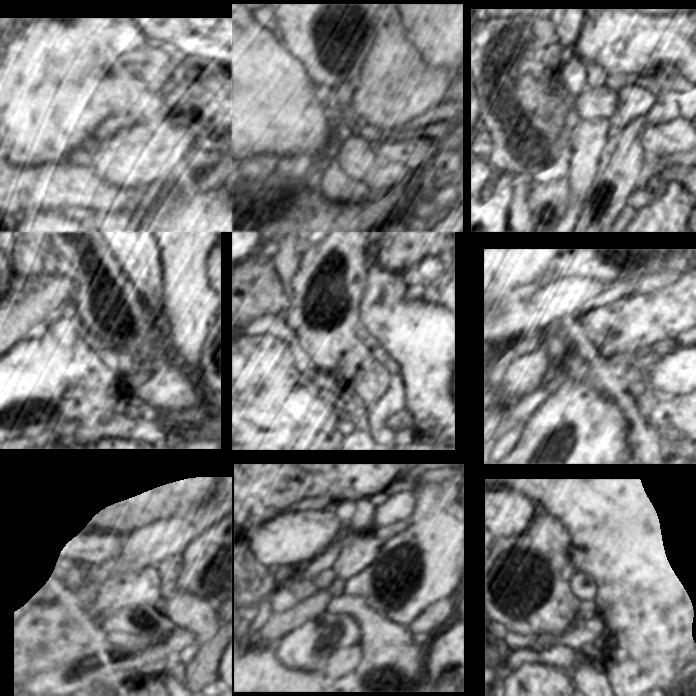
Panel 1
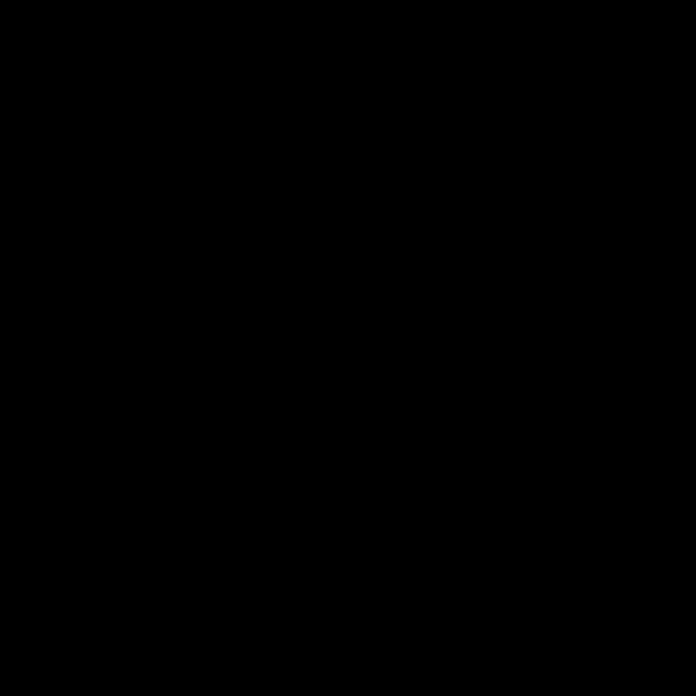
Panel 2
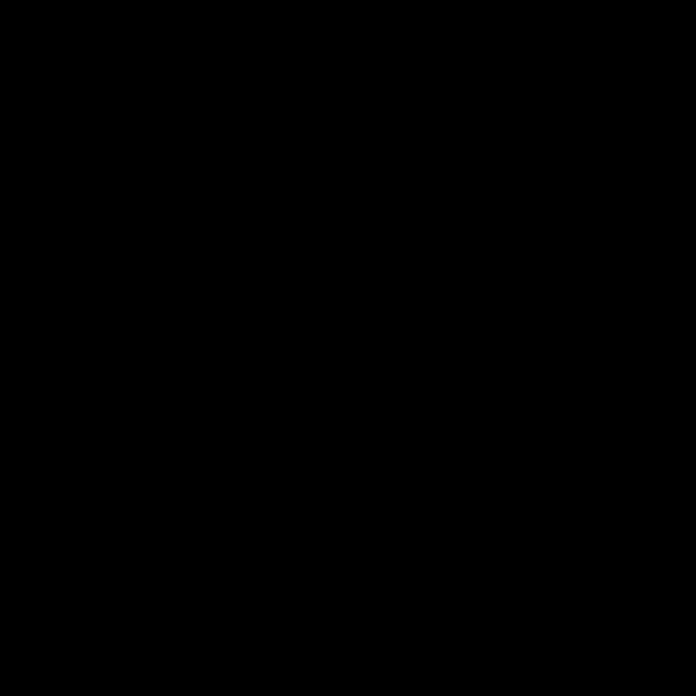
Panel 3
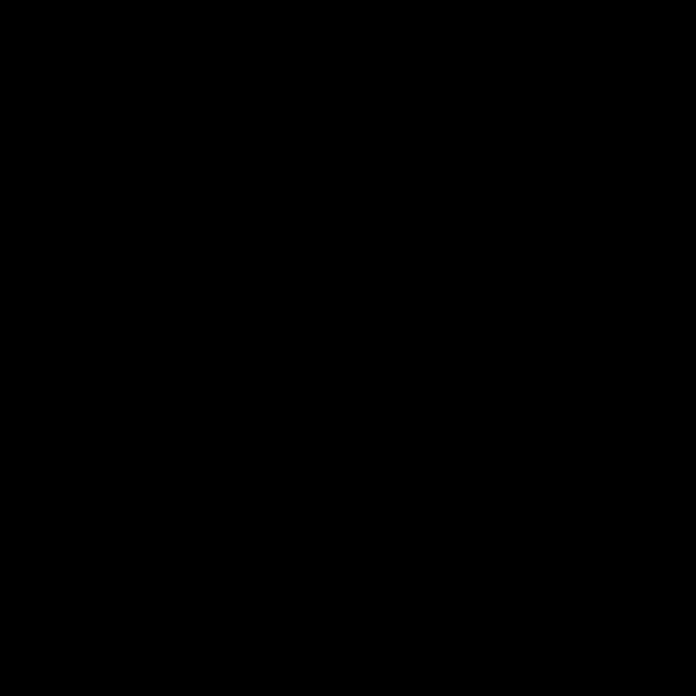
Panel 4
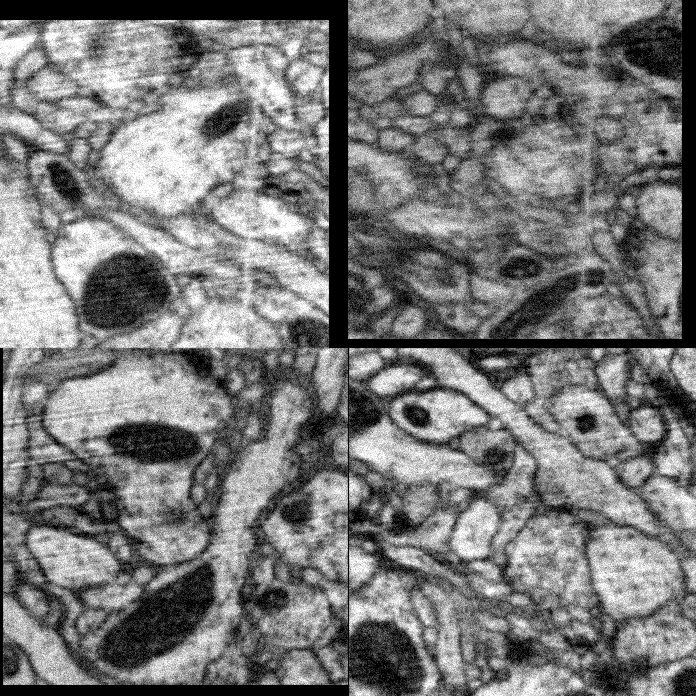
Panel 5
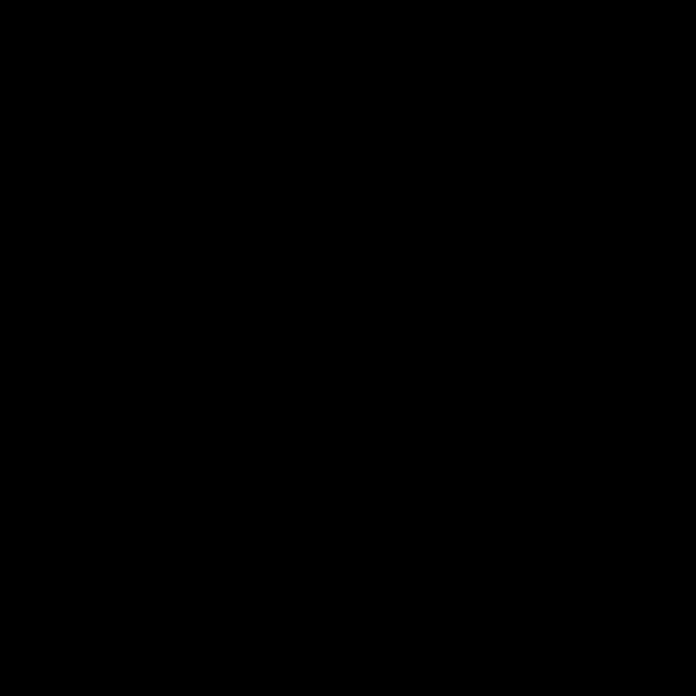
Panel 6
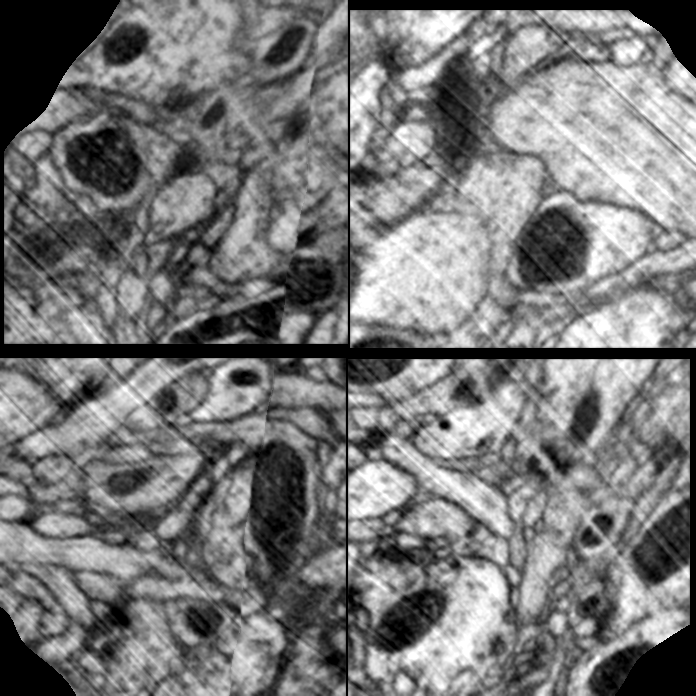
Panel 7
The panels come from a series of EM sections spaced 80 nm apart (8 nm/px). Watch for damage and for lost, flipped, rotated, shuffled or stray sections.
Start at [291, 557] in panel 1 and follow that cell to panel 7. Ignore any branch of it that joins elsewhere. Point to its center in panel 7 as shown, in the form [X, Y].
[379, 486]

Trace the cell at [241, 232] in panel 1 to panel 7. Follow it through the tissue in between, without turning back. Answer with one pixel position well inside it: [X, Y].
[237, 386]

